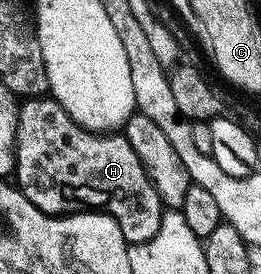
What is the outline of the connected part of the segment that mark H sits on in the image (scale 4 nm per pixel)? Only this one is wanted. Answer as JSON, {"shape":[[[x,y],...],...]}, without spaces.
{"shape":[[[26,98],[18,109],[16,141],[16,187],[42,212],[64,216],[97,210],[106,212],[120,226],[127,244],[148,242],[160,230],[164,205],[156,194],[136,150],[122,134],[99,134],[81,128],[53,98]]]}

